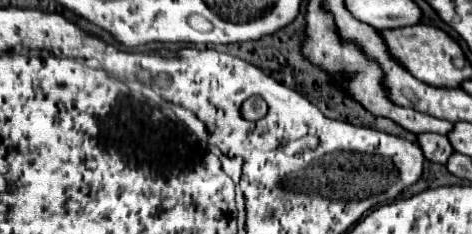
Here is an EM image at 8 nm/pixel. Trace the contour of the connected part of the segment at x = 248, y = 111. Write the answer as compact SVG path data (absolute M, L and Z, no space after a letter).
M251 96L243 102L241 114L245 120L259 120L267 114L267 102L261 96Z

